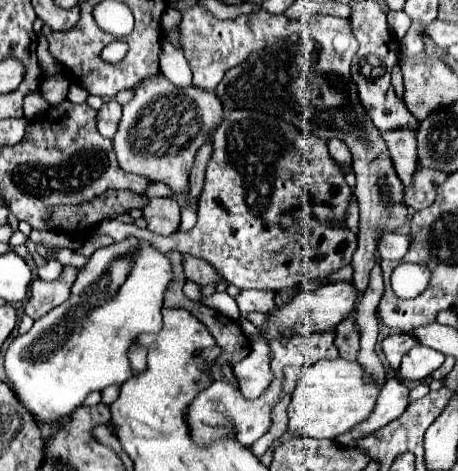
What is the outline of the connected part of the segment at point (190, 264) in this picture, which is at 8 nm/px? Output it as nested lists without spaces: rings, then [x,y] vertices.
[[[183,255],[183,273],[189,281],[197,285],[209,285],[215,281],[221,281],[223,277],[203,259],[195,259],[191,255]]]

